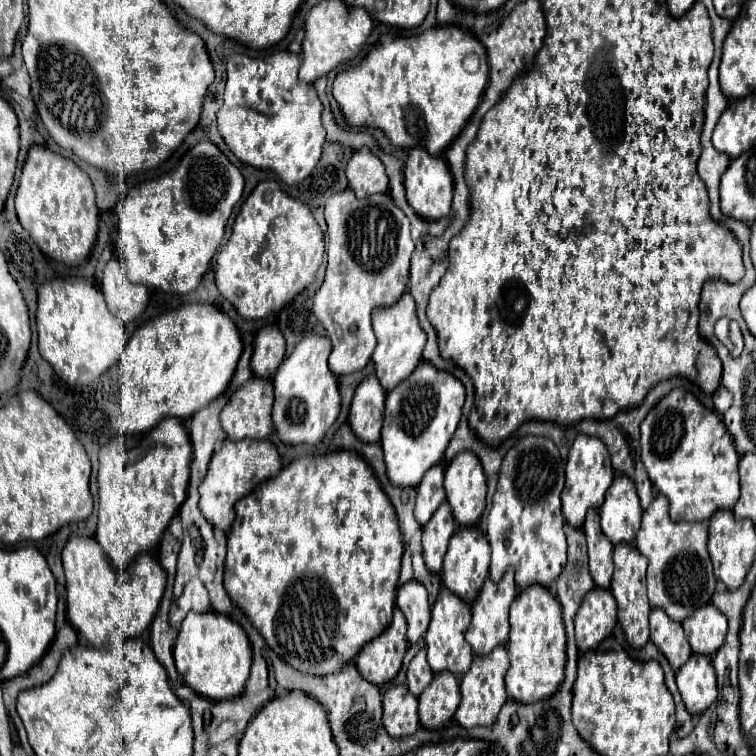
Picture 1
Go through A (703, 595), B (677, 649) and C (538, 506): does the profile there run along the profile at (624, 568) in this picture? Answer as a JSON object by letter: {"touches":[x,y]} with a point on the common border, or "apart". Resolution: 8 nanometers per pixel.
{"A":{"touches":[646,572]},"B":{"touches":[648,624]},"C":"apart"}

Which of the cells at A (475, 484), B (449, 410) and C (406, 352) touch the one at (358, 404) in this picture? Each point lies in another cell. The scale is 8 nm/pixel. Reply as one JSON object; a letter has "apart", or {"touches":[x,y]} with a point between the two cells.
{"A":"apart","B":{"touches":[383,417]},"C":{"touches":[380,383]}}

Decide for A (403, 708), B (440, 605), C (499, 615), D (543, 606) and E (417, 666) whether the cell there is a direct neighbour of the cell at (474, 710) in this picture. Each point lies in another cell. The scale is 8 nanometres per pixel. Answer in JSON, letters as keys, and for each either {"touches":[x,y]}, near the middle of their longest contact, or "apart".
{"A":"apart","B":{"touches":[469,667]},"C":{"touches":[489,653]},"D":{"touches":[506,671]},"E":"apart"}

